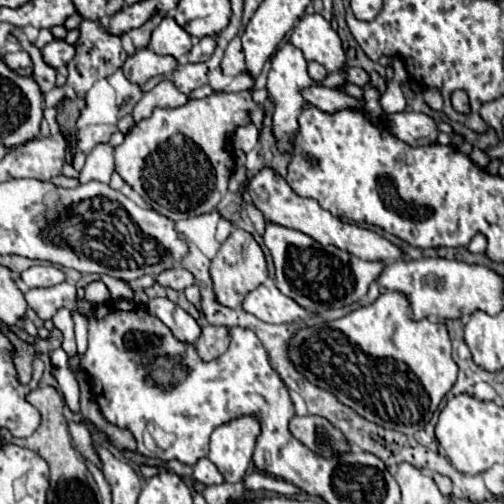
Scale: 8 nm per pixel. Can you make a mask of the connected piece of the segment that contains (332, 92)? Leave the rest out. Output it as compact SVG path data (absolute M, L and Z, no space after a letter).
M313 85L309 89L301 89L301 95L305 97L305 101L313 103L315 107L327 113L333 113L339 109L361 109L361 103L357 99L341 93L339 89L327 89L327 87Z

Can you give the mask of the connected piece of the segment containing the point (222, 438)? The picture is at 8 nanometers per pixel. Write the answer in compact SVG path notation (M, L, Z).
M253 415L237 417L211 433L209 459L219 467L227 483L239 483L245 477L259 433L261 423Z

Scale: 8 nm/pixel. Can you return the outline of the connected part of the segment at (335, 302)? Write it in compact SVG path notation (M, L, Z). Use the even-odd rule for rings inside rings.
M267 221L263 233L265 245L273 255L273 263L277 269L275 285L291 299L295 299L301 307L313 313L345 307L361 301L367 295L367 287L371 281L379 277L385 263L383 261L363 261L355 255L341 251L339 247L323 247L309 235Z

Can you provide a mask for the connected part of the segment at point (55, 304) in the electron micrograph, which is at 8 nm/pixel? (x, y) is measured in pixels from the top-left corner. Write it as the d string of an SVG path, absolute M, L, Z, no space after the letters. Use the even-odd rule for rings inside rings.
M61 283L47 289L29 289L23 293L25 301L31 311L35 311L43 321L51 319L59 307L67 307L71 311L81 311L89 315L93 311L93 303L89 301L77 301L75 297L75 285Z

